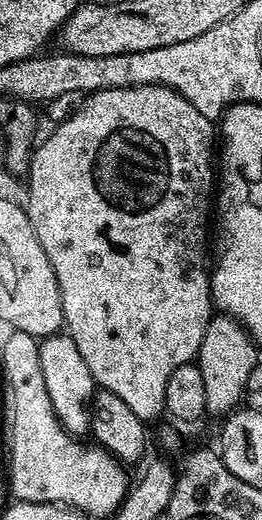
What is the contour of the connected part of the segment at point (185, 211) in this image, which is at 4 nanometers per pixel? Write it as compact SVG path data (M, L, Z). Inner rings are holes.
M144 84L143 86L135 86L134 88L104 88L98 92L88 93L82 99L74 113L53 128L54 132L46 138L45 141L38 143L33 150L33 159L29 161L29 170L27 173L27 181L29 180L29 201L24 201L23 207L29 213L29 221L35 230L35 238L39 238L39 246L43 246L43 254L47 254L47 262L51 262L51 270L55 270L55 282L59 282L59 294L63 302L63 316L65 318L65 328L67 334L75 342L76 348L79 349L79 355L83 357L83 362L87 362L87 370L91 370L94 385L98 389L110 392L118 396L128 408L139 414L139 418L146 422L157 420L163 416L165 412L165 399L167 398L167 382L171 379L171 374L175 374L175 370L179 370L179 366L190 363L196 357L199 346L203 342L203 334L207 334L207 326L209 321L215 315L215 305L213 303L213 295L209 289L209 278L211 275L210 265L205 264L205 243L211 240L211 205L215 200L215 124L203 114L199 114L199 110L195 110L195 106L191 106L191 102L187 102L187 98L183 98L175 90L171 90L162 84Z

